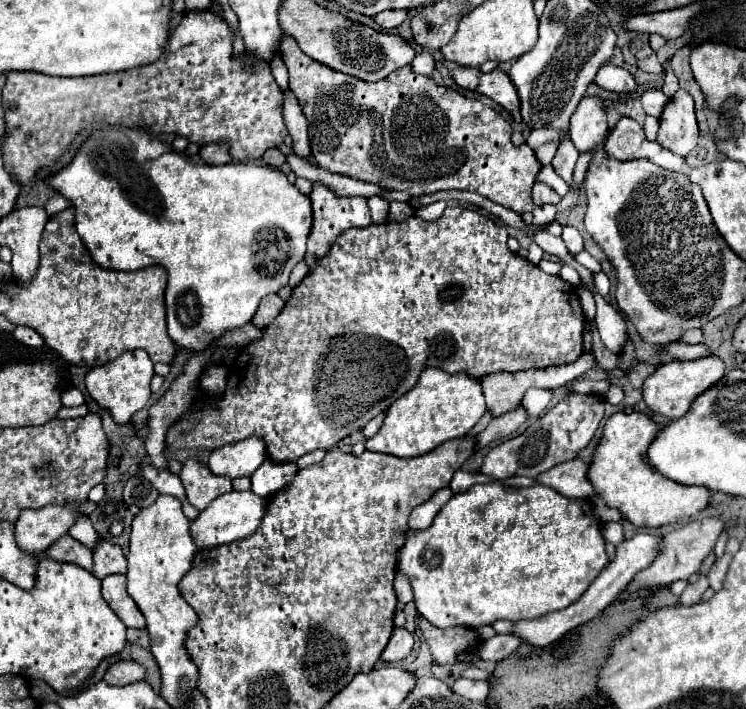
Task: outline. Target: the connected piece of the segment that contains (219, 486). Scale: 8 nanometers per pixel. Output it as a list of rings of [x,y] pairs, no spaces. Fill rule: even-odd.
[[[186,461],[182,467],[182,485],[186,497],[198,511],[204,511],[214,499],[232,491],[232,481],[214,475],[208,467],[198,461]]]

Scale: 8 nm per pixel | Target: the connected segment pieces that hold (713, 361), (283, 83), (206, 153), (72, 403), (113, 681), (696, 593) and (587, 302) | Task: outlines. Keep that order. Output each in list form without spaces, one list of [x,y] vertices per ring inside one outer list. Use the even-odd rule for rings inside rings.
[[[714,355],[692,359],[692,361],[670,361],[658,365],[656,371],[646,377],[642,385],[642,397],[652,413],[664,415],[668,419],[678,419],[688,411],[692,399],[696,399],[696,395],[706,391],[716,381],[720,381],[720,377],[724,377],[724,363]]]
[[[274,57],[270,69],[272,69],[272,75],[274,75],[276,83],[280,85],[280,89],[288,89],[288,71],[286,71],[282,57]]]
[[[206,145],[200,149],[200,157],[208,165],[224,165],[230,161],[228,159],[228,147],[224,147],[224,145]]]
[[[70,387],[70,389],[66,389],[66,391],[62,393],[62,403],[64,403],[64,407],[76,407],[76,405],[82,405],[82,403],[84,403],[84,395],[82,395],[80,389]]]
[[[118,661],[110,665],[104,673],[104,681],[108,685],[130,685],[144,679],[144,669],[134,661]]]
[[[702,577],[698,583],[690,583],[690,585],[684,589],[684,593],[680,595],[680,603],[682,603],[682,605],[694,605],[694,603],[698,603],[700,597],[702,597],[702,593],[704,593],[706,589],[708,589],[706,577]]]
[[[578,287],[578,299],[580,299],[580,305],[582,305],[582,311],[586,315],[588,321],[594,321],[594,315],[596,315],[596,303],[594,303],[594,297],[588,289],[584,287]]]

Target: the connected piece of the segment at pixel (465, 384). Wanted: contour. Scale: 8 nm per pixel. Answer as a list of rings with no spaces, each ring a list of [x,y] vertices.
[[[424,369],[416,387],[388,407],[380,431],[366,441],[366,449],[394,457],[420,457],[444,441],[464,437],[478,423],[484,411],[484,393],[478,379],[468,373],[450,375],[440,369]]]

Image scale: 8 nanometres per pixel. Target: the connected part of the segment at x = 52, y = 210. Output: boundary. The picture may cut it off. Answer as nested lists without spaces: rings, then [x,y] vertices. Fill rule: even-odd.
[[[58,193],[58,195],[54,195],[52,199],[48,199],[48,203],[44,205],[44,209],[46,209],[46,213],[48,213],[48,215],[56,215],[56,213],[60,213],[60,211],[68,209],[68,207],[72,207],[72,203],[70,203],[66,197],[62,197],[60,193]]]

